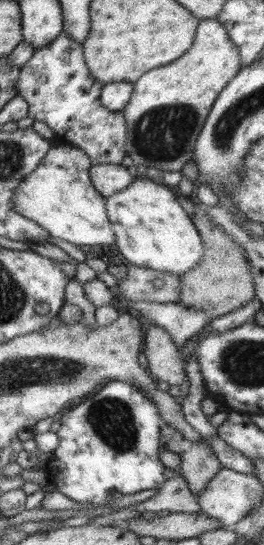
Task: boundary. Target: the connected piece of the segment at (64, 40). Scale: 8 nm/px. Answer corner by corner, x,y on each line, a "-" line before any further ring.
62,31
50,45
46,45
46,47
42,47
42,49
37,49
32,54
30,60
27,61
27,65
23,65
20,70
20,75
18,76
18,96
24,97
26,99
25,103
29,106
29,113
27,116
32,117
34,121
44,121
52,131
54,131
55,138
63,143
68,143
74,145
74,147
78,147
78,149
82,149
82,151
86,152
86,155
90,157
91,161
94,164
120,164
122,159
124,159
126,153
126,119
121,112
110,112
108,109
105,109
100,104
100,94
103,84
99,81
96,81
89,73
89,69
86,65
84,56
83,56
83,45
78,43
78,41
74,41
66,31

